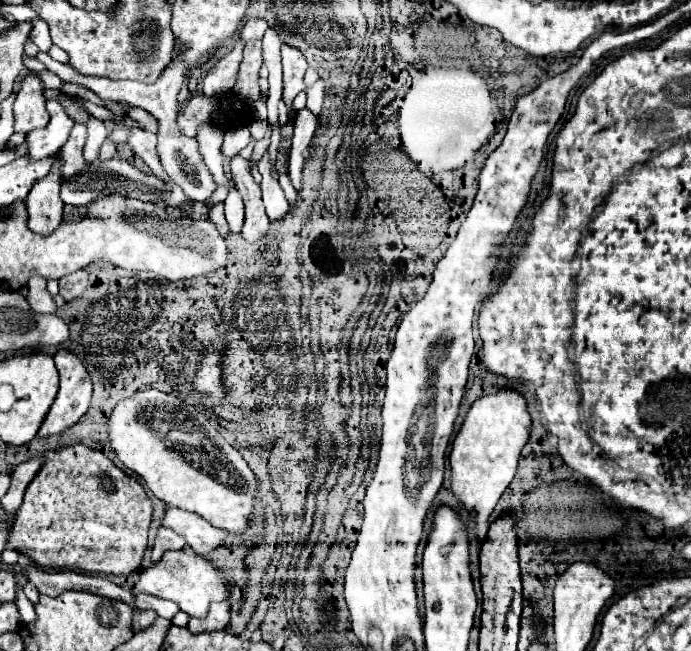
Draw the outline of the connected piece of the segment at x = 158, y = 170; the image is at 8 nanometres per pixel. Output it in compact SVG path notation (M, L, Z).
M132 130L132 136L128 138L128 146L132 148L132 152L136 156L140 156L146 162L146 166L152 170L154 176L166 180L164 168L160 164L158 152L156 152L156 134L152 134L148 130Z

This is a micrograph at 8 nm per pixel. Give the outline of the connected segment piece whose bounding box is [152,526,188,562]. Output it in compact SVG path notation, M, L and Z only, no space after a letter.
M162 526L158 530L158 534L156 534L156 544L154 544L154 550L152 550L152 560L156 562L156 560L160 560L160 556L164 556L164 552L168 552L168 550L182 550L186 546L188 544L186 544L186 540L180 534L176 534L174 530Z

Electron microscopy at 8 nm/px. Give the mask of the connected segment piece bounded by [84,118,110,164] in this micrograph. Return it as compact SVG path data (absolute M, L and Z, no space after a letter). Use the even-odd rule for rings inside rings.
M92 118L86 126L88 126L88 140L84 144L84 158L88 164L92 164L98 158L98 150L110 132L108 132L106 124L98 118Z

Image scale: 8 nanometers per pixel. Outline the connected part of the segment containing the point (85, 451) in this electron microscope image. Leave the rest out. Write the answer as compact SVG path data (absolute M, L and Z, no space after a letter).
M76 444L58 450L52 458L48 458L42 470L32 480L24 494L24 502L14 518L8 546L16 548L22 554L28 554L40 566L78 570L86 574L128 576L130 572L140 568L142 556L146 552L150 520L152 502L146 490L136 482L136 478L120 470L102 452L84 444Z

